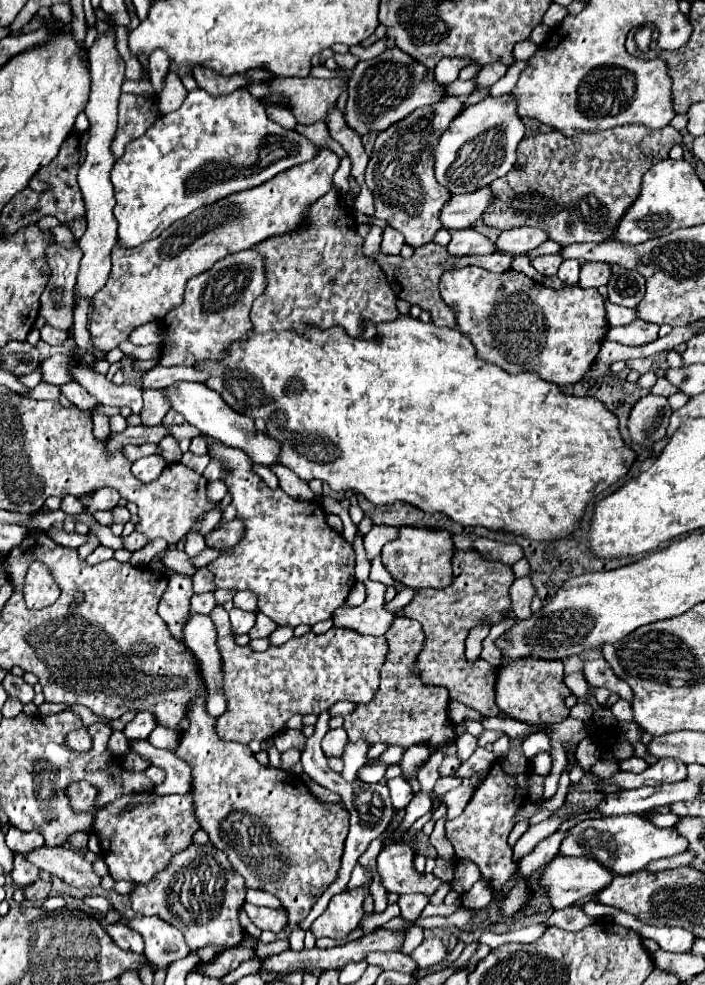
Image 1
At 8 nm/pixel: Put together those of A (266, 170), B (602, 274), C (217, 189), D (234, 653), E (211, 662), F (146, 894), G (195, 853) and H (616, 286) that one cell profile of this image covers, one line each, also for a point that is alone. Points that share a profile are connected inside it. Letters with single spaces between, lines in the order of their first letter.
A C
B
D
E
F G
H

